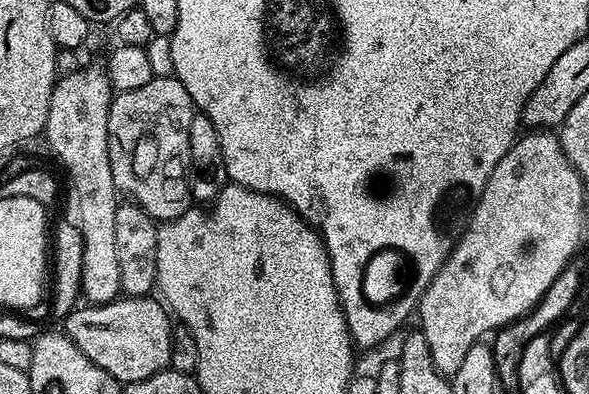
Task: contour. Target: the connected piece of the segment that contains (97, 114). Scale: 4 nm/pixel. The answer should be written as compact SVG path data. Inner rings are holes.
M81 66L79 70L61 74L52 86L50 109L46 117L43 138L48 138L54 154L60 158L68 179L72 182L72 191L76 199L68 203L66 218L75 225L78 233L82 233L82 285L80 290L89 304L111 303L121 294L118 277L118 252L114 250L114 213L118 202L118 192L114 185L114 177L110 169L110 153L108 152L107 117L110 113L114 92L108 79L108 72L103 66Z

